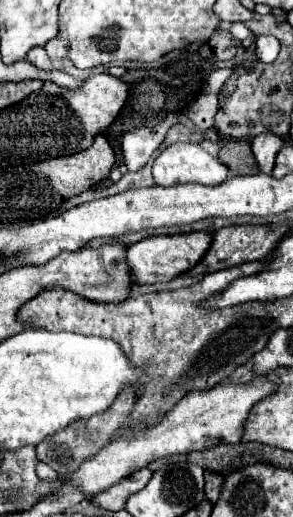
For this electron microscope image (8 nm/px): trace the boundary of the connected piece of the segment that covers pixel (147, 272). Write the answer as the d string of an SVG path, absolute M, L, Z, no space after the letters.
M192 232L192 234L178 234L178 236L152 236L132 244L126 250L126 264L130 270L132 284L158 284L168 282L182 272L188 272L200 258L206 254L212 236L206 232Z

